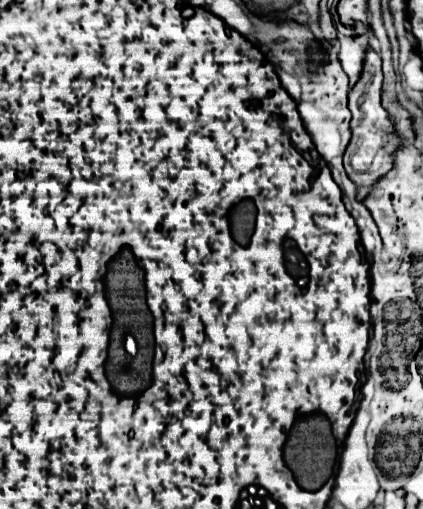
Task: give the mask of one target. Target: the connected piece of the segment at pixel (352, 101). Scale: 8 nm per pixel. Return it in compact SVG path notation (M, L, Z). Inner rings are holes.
M368 50L362 76L348 94L348 104L352 112L352 140L344 154L344 170L350 176L350 180L358 186L358 194L356 194L358 200L364 200L374 188L374 184L394 168L394 152L402 144L400 138L394 136L396 134L394 122L390 120L388 112L380 104L380 94L382 94L382 66L380 64L382 64L380 56L374 50Z

